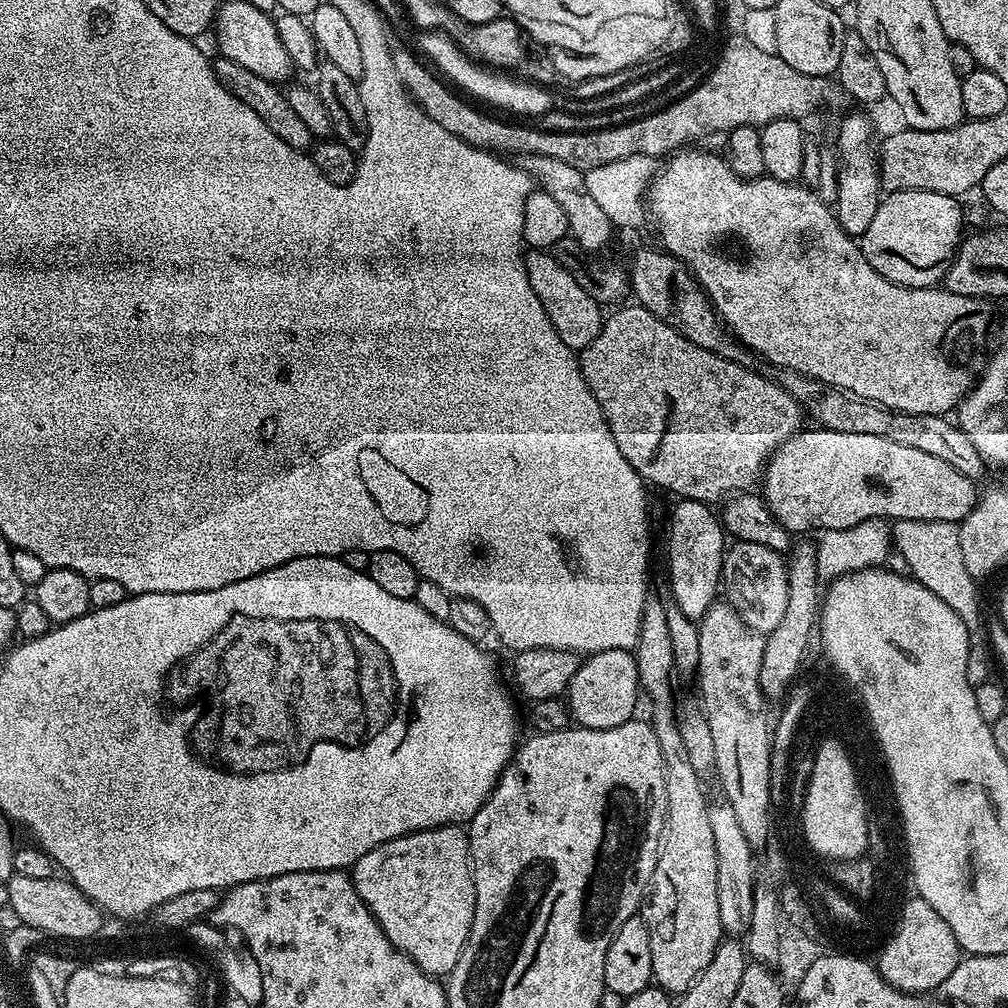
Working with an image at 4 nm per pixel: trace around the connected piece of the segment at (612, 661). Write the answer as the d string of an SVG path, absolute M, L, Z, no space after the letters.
M611 648L593 652L581 659L574 678L566 690L566 703L571 719L582 728L606 730L622 726L637 715L636 699L641 699L642 689L635 655L627 648Z

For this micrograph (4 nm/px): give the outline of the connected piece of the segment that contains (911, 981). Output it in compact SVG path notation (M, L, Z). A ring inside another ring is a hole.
M919 898L905 899L902 907L900 933L887 940L880 952L880 976L900 992L927 994L954 974L962 959L962 949L954 938L954 930L942 922L938 910L934 910L930 902Z

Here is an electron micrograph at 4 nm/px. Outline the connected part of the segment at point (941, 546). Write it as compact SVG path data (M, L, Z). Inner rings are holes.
M897 520L892 524L892 542L909 568L911 579L926 586L930 594L938 594L969 630L976 630L980 624L980 596L976 593L977 581L966 570L966 562L962 562L959 527L950 522Z

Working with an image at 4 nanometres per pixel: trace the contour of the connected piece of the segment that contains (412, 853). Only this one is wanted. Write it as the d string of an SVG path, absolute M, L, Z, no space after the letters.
M443 824L441 828L427 828L382 842L382 846L374 846L374 850L358 858L350 875L362 902L399 952L409 956L427 976L444 978L454 970L468 941L476 905L468 834L463 827Z

